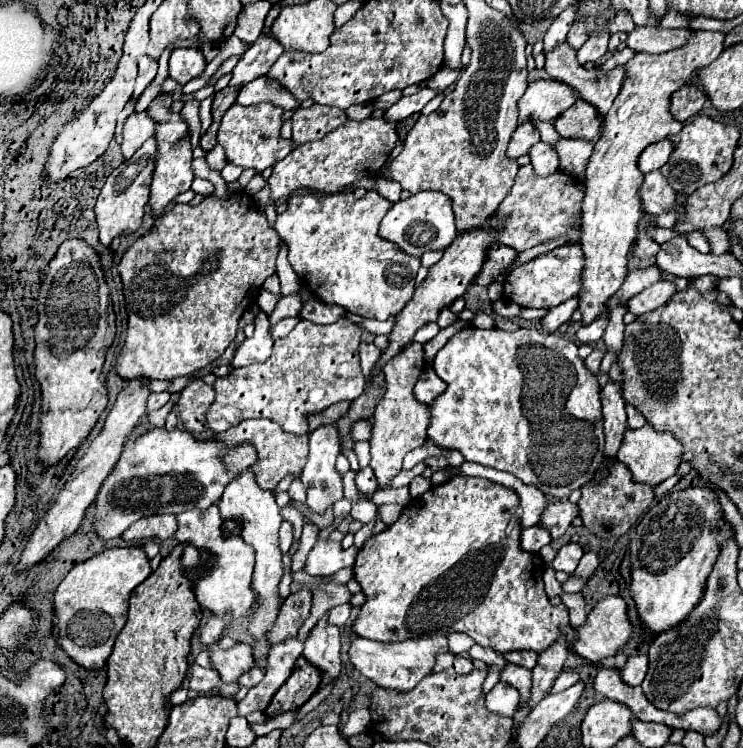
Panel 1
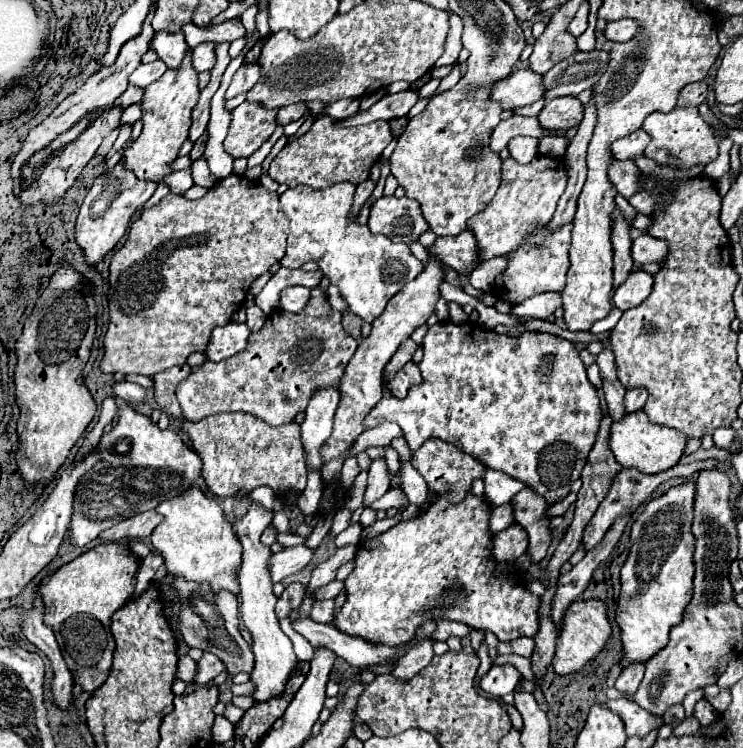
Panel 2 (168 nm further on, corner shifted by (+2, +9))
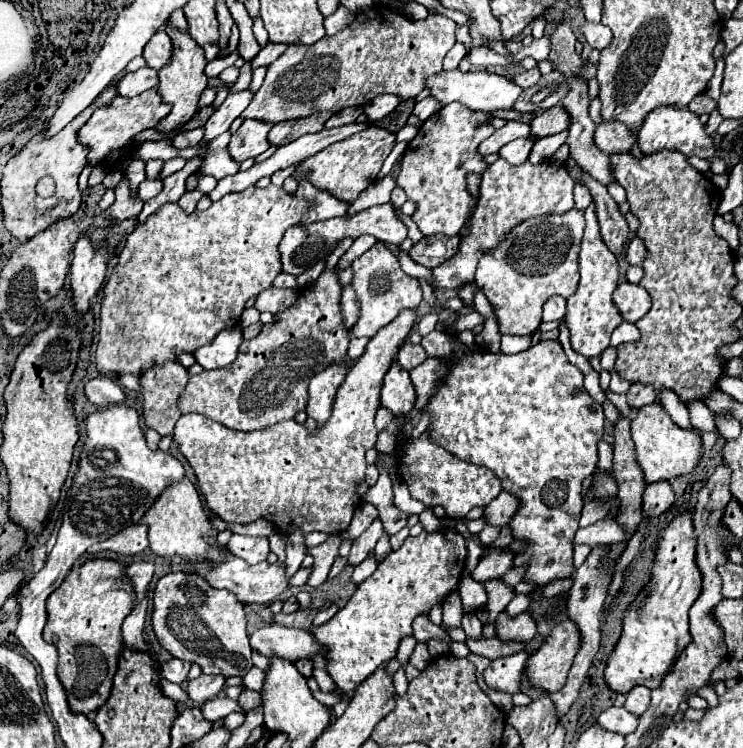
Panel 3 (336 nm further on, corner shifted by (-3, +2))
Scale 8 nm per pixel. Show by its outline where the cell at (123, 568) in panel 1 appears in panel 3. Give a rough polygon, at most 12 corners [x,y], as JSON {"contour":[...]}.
{"contour":[[87,560],[47,598],[73,710],[101,708],[137,600],[125,566]]}

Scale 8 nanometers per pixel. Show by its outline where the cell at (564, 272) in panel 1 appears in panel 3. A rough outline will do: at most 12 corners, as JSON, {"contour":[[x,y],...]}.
{"contour":[[583,212],[531,218],[475,282],[501,334],[531,334],[577,290]]}

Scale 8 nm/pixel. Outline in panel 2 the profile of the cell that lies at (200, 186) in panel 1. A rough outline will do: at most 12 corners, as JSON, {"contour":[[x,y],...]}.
{"contour":[[190,169],[162,179],[170,193],[184,195],[194,185]]}

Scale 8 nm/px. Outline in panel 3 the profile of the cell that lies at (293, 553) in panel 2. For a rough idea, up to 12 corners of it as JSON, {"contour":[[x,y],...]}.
{"contour":[[229,556],[197,574],[241,604],[269,604],[289,586],[285,562]]}

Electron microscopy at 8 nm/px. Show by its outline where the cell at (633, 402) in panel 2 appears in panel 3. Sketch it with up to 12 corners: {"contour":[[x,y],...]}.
{"contour":[[633,384],[627,404],[633,412],[657,400],[649,386]]}

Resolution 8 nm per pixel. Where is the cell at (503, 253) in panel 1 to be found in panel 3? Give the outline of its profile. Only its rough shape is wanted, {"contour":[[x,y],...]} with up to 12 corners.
{"contour":[[425,236],[411,258],[437,268],[459,250],[459,236]]}

